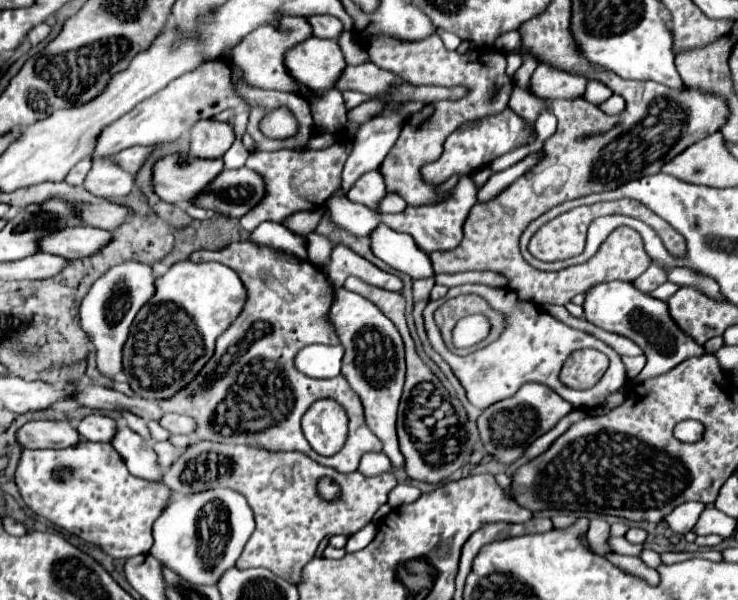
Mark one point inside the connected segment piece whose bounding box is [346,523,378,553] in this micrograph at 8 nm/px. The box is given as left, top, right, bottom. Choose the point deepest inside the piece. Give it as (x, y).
(359, 540)

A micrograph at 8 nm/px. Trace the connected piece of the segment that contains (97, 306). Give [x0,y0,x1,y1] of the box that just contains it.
[80,263,154,379]

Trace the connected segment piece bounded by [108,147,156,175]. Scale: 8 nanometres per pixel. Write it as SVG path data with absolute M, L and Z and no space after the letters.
M130 147L130 149L124 149L118 155L108 157L108 159L116 161L124 171L136 175L142 169L142 165L146 163L146 159L152 155L154 149L156 147Z

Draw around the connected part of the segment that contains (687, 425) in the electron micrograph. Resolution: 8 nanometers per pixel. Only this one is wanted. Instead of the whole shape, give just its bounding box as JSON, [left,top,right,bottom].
[674,420,704,443]

